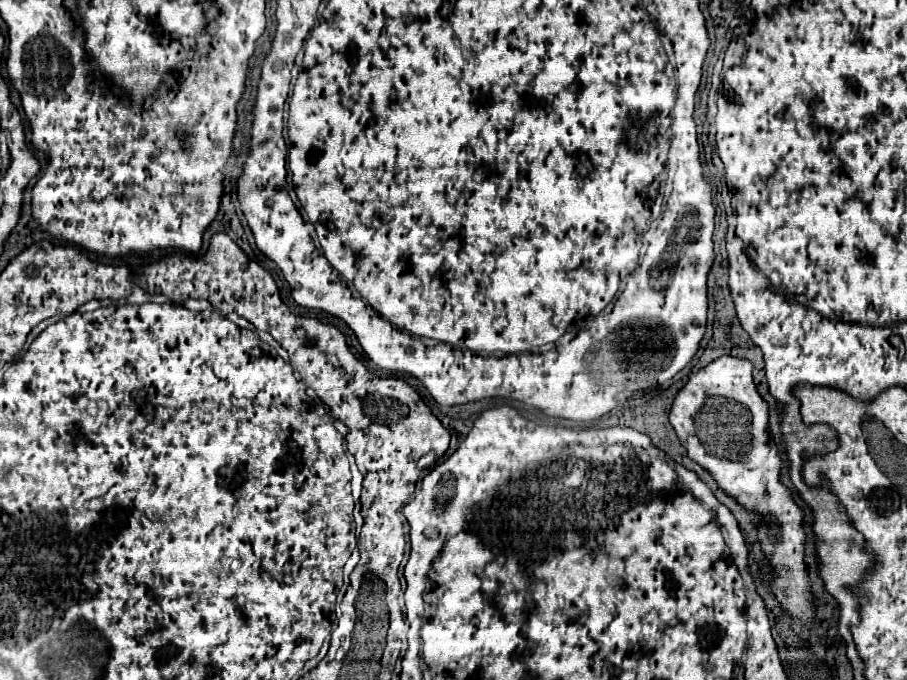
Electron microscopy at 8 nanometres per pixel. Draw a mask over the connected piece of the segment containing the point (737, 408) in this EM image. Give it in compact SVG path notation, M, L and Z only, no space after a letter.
M721 356L713 360L709 366L691 376L689 382L679 390L669 414L669 422L675 428L681 444L687 448L689 458L709 470L727 494L737 498L737 502L747 510L761 514L765 520L779 520L771 526L759 526L761 546L769 554L775 568L771 588L777 600L783 602L801 624L807 626L813 622L815 612L807 592L809 580L803 564L803 510L793 502L791 492L779 482L781 458L767 432L769 406L757 394L751 370L751 362L741 358Z

